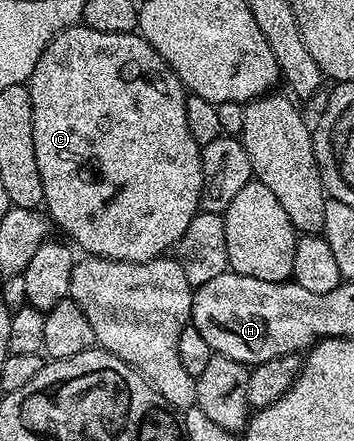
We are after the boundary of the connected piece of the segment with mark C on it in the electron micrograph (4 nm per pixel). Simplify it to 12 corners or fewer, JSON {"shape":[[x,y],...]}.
{"shape":[[62,29],[28,88],[51,222],[151,261],[200,212],[188,90]]}

